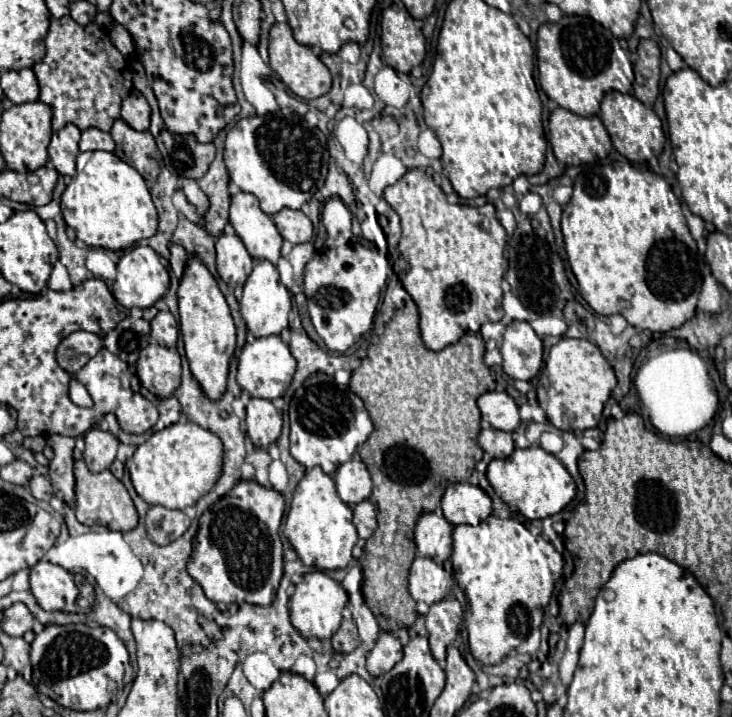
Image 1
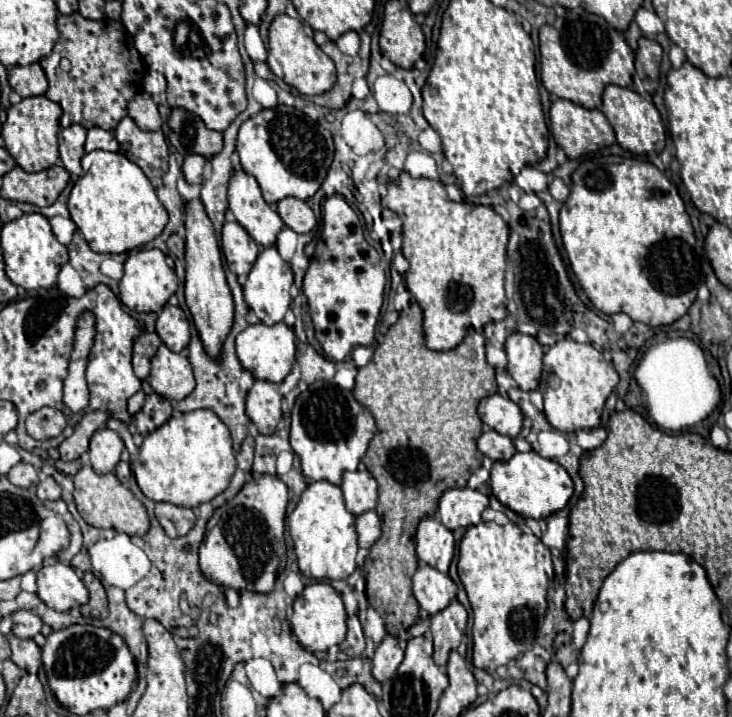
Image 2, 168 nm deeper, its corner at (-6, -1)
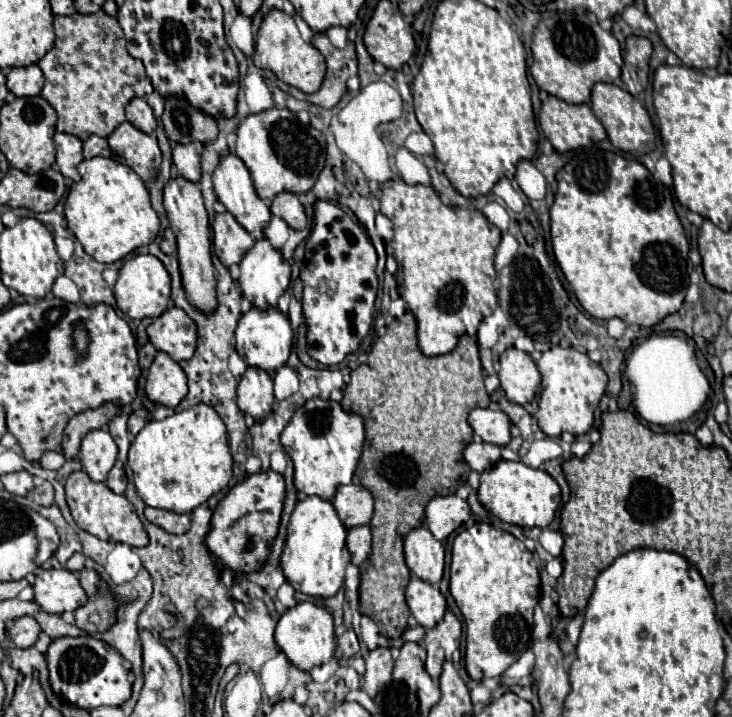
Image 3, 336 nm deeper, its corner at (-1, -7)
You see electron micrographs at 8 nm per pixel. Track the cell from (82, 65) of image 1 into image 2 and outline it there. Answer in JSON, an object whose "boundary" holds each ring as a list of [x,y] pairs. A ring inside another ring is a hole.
{"boundary":[[[72,12],[66,16],[60,14],[58,16],[58,30],[60,30],[60,38],[58,38],[54,50],[50,56],[40,60],[40,66],[46,70],[46,76],[50,82],[46,96],[52,102],[58,102],[62,106],[62,118],[60,118],[62,128],[66,128],[70,124],[80,124],[84,128],[98,126],[104,130],[116,128],[118,122],[128,114],[128,102],[136,94],[138,74],[140,76],[146,74],[146,66],[144,66],[138,50],[134,48],[130,34],[126,34],[124,24],[118,20],[112,20],[112,18],[88,20],[80,12]]]}

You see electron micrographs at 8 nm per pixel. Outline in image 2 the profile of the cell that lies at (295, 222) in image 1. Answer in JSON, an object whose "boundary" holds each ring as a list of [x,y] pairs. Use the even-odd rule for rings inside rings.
{"boundary":[[[292,196],[282,198],[276,204],[276,210],[278,210],[280,218],[284,220],[284,224],[298,234],[310,232],[316,226],[314,212],[308,206],[308,202],[304,202],[304,200],[298,200],[298,198],[292,198]]]}

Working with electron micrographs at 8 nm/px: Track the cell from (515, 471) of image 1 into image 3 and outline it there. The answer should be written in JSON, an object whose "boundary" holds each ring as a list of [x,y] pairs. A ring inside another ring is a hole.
{"boundary":[[[499,460],[493,468],[481,474],[479,486],[479,502],[497,518],[517,526],[547,526],[555,518],[555,510],[561,502],[559,484],[545,472],[529,468],[527,464]]]}

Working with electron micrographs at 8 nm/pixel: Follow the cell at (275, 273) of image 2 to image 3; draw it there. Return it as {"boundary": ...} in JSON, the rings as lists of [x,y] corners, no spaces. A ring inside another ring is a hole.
{"boundary":[[[259,238],[239,264],[239,286],[255,308],[277,308],[279,296],[289,288],[291,266],[269,240]]]}

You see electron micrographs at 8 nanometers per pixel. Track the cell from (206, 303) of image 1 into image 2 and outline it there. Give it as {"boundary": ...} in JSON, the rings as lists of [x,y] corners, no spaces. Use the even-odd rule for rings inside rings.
{"boundary":[[[200,198],[188,200],[184,204],[184,226],[186,226],[186,304],[190,308],[192,320],[206,342],[210,354],[218,354],[222,338],[230,332],[230,322],[234,322],[234,302],[230,298],[230,288],[226,284],[220,248],[214,236],[214,226],[204,210]]]}

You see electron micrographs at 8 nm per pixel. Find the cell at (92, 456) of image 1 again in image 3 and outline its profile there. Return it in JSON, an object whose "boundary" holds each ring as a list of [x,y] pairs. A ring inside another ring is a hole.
{"boundary":[[[103,428],[91,430],[81,442],[79,460],[91,480],[105,482],[109,470],[117,460],[117,444],[113,436]]]}

